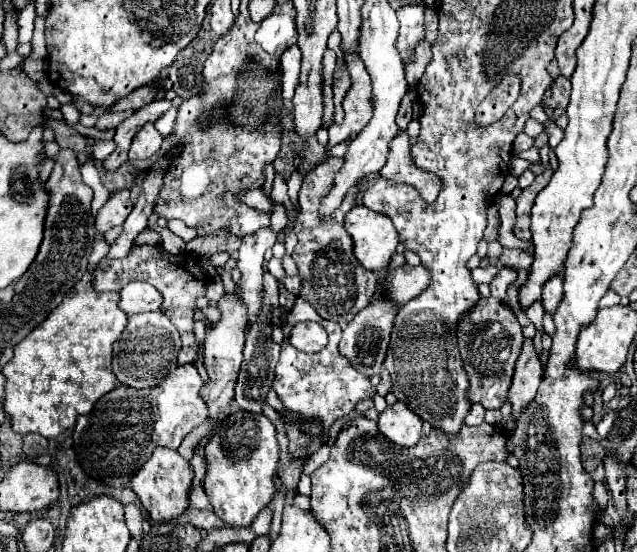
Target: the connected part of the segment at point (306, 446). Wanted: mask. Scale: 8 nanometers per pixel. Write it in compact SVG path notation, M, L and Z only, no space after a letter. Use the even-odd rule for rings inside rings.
M297 297L297 301L293 303L293 307L287 313L287 321L281 325L283 329L283 343L281 343L281 359L275 367L275 379L273 379L273 389L277 393L277 397L283 403L283 425L285 425L285 433L289 439L289 447L287 451L291 453L293 459L303 459L309 457L311 453L315 453L321 447L321 437L313 435L311 431L307 431L305 427L309 423L319 423L323 433L327 435L327 429L337 421L347 417L359 401L367 399L367 397L375 397L377 389L375 385L371 385L369 377L365 377L363 373L359 373L349 361L347 357L343 357L337 349L339 341L341 341L341 325L327 321L323 317L319 317L319 313L305 303L301 297ZM299 321L317 321L323 325L323 329L327 329L329 335L329 343L323 351L315 353L315 355L307 355L303 351L297 351L291 343L289 343L289 333L293 329L295 323Z

